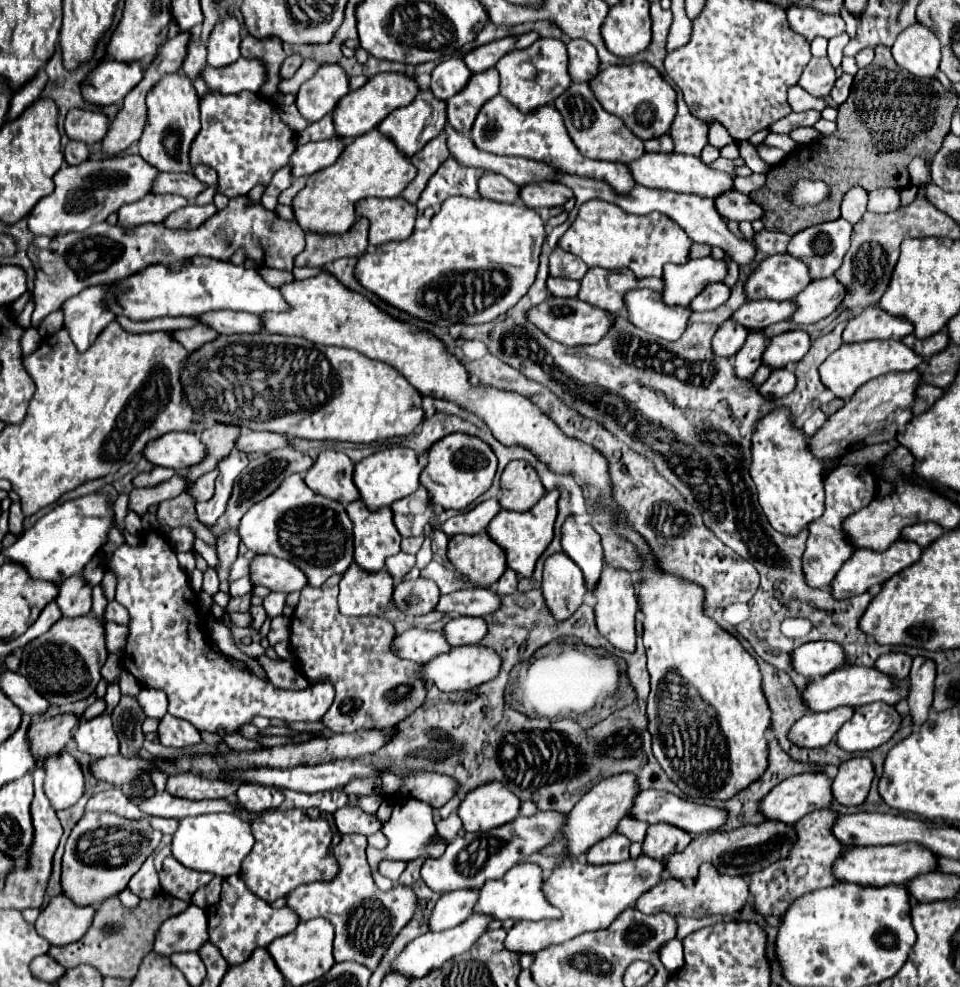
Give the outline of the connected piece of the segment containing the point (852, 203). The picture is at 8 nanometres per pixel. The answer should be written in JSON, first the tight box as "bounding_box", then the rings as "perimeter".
{"bounding_box":[841,186,867,224],"perimeter":[[[855,186],[851,188],[845,198],[843,198],[843,204],[841,204],[841,216],[855,224],[857,220],[861,220],[861,216],[865,214],[865,204],[867,204],[867,190]]]}

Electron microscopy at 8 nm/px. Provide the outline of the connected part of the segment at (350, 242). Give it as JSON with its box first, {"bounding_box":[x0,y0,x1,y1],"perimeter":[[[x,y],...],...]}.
{"bounding_box":[295,218,369,268],"perimeter":[[[359,218],[347,234],[317,234],[307,232],[305,250],[295,258],[295,266],[315,266],[321,268],[327,262],[333,262],[337,258],[345,256],[361,256],[367,246],[369,234],[369,220]]]}

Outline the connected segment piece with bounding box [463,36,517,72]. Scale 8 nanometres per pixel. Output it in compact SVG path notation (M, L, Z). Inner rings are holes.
M507 36L503 40L493 40L489 44L483 44L471 52L465 54L465 64L469 66L471 72L483 72L483 70L489 70L497 64L497 60L501 56L505 56L507 52L511 52L515 48L515 42L517 42L517 36Z

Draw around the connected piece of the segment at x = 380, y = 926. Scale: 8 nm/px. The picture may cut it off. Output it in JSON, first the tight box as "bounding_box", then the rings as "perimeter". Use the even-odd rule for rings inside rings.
{"bounding_box":[287,834,417,970],"perimeter":[[[359,834],[343,836],[341,844],[335,846],[335,858],[341,868],[339,876],[333,882],[311,882],[311,884],[303,884],[303,886],[295,888],[293,892],[289,892],[287,906],[293,908],[301,916],[301,920],[311,920],[311,918],[321,916],[321,918],[327,918],[335,926],[335,960],[337,962],[355,960],[355,962],[367,966],[369,970],[375,970],[383,952],[389,948],[391,940],[413,918],[413,914],[417,910],[417,898],[411,888],[401,886],[401,884],[395,884],[389,892],[381,892],[373,882],[369,862],[365,856],[365,848],[367,848],[365,836],[359,836]]]}

